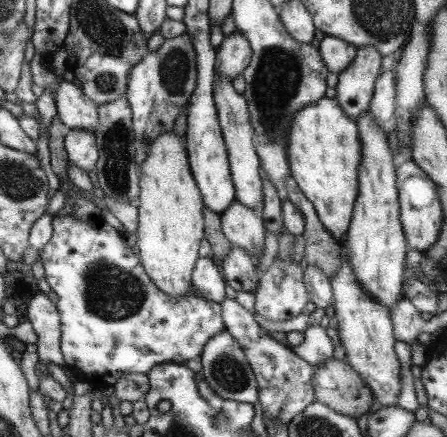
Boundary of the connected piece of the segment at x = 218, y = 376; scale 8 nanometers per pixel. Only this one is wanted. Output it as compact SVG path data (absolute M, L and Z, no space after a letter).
M225 330L215 334L214 338L207 342L200 355L202 360L202 377L207 384L215 391L215 394L225 398L225 400L237 400L261 407L259 404L259 388L254 372L245 356L245 350L239 346L239 342L233 338L232 334Z

